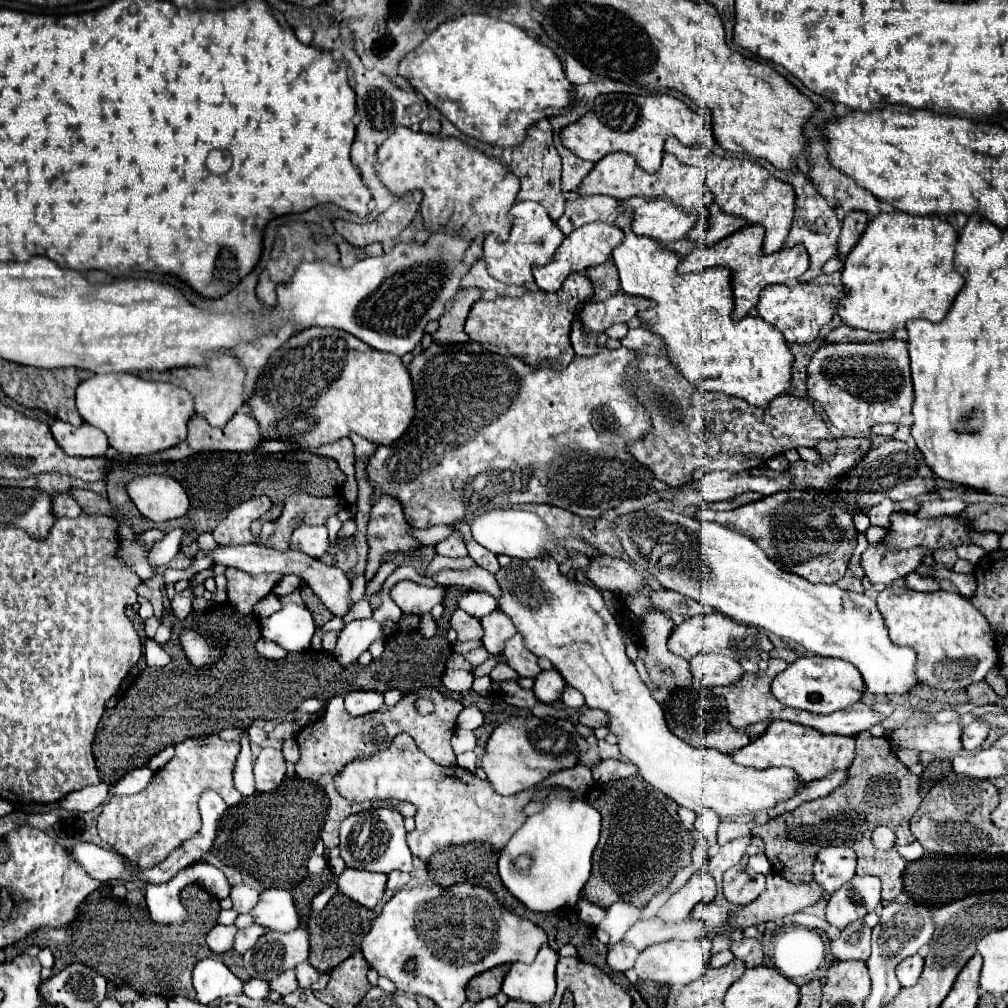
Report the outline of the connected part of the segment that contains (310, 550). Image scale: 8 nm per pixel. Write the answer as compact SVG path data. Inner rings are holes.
M301 525L291 535L291 549L301 551L313 559L319 559L329 553L329 547L331 541L323 525Z

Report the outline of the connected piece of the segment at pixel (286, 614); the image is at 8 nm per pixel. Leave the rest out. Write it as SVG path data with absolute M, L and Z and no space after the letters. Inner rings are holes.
M287 603L275 615L261 619L261 635L289 653L307 651L315 633L313 617L305 605Z

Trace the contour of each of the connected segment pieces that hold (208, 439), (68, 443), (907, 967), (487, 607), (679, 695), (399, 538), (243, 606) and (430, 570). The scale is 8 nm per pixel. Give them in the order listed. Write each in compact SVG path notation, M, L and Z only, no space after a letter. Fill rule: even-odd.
M237 411L223 429L211 427L207 423L207 419L203 419L203 417L191 417L189 435L183 443L179 443L177 447L171 447L167 451L161 451L157 455L139 457L139 459L153 461L153 463L157 463L157 461L179 461L179 459L185 459L185 457L199 453L199 451L255 451L261 443L263 443L263 437L259 431L259 423L255 423L255 419L247 411Z
M57 419L51 425L51 433L67 455L103 457L105 451L109 449L107 435L89 423L83 423L81 427L73 427L73 425Z
M913 955L913 957L903 959L897 965L897 979L899 979L901 987L915 985L919 975L921 975L921 971L923 971L923 957L921 955Z
M469 591L469 593L463 593L463 595L459 597L459 607L461 607L463 611L467 611L469 615L481 619L481 617L489 615L489 613L497 607L497 603L495 603L495 599L493 599L491 595L487 595L487 593L473 593L473 591Z
M681 687L675 689L665 701L663 701L663 711L669 729L683 741L687 741L693 747L713 747L723 753L731 753L735 749L741 749L749 745L755 737L763 735L767 729L767 723L751 725L747 729L737 729L729 723L727 713L727 703L723 697L717 697L709 693L707 689L697 689L697 687Z
M381 495L373 501L367 521L368 559L365 571L369 583L379 569L383 553L401 551L412 558L423 545L409 535L409 523L403 517L401 503L389 495Z
M229 569L225 573L227 577L227 595L229 603L243 615L253 611L253 605L267 597L271 589L281 581L283 575L271 573L261 574L259 577L251 577L247 573Z
M435 555L435 559L427 565L425 569L425 577L431 577L443 569L467 569L467 567L473 567L477 565L469 555L467 557L461 557L461 559L451 559L451 557L441 557L441 555Z

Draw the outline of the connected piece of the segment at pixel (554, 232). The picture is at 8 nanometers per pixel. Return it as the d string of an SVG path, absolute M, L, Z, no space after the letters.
M517 201L511 209L511 219L513 219L513 227L511 227L511 235L507 241L499 241L495 235L485 237L485 243L483 243L485 261L489 265L489 273L495 279L499 279L503 283L527 285L533 289L535 285L533 285L531 269L535 265L545 265L551 259L551 255L557 251L557 247L561 245L561 239L565 235L559 231L555 221L547 215L547 211L541 203Z

